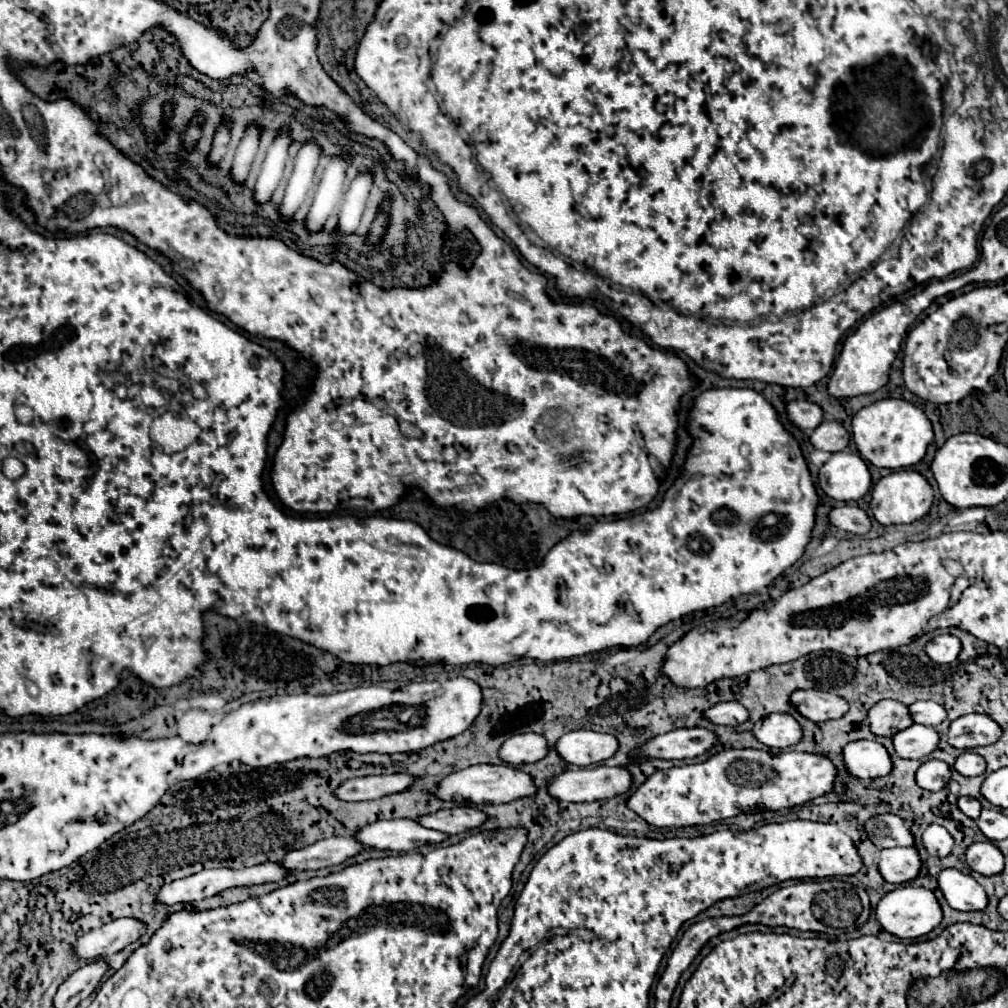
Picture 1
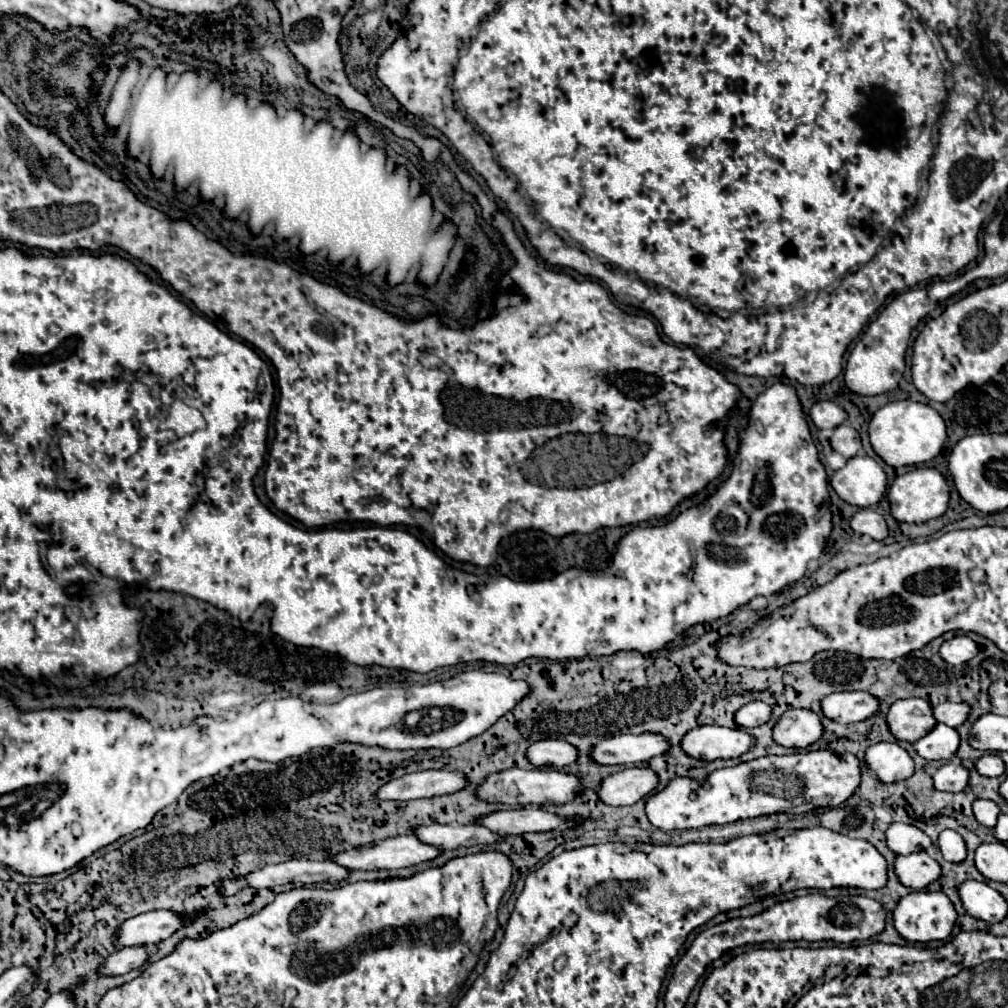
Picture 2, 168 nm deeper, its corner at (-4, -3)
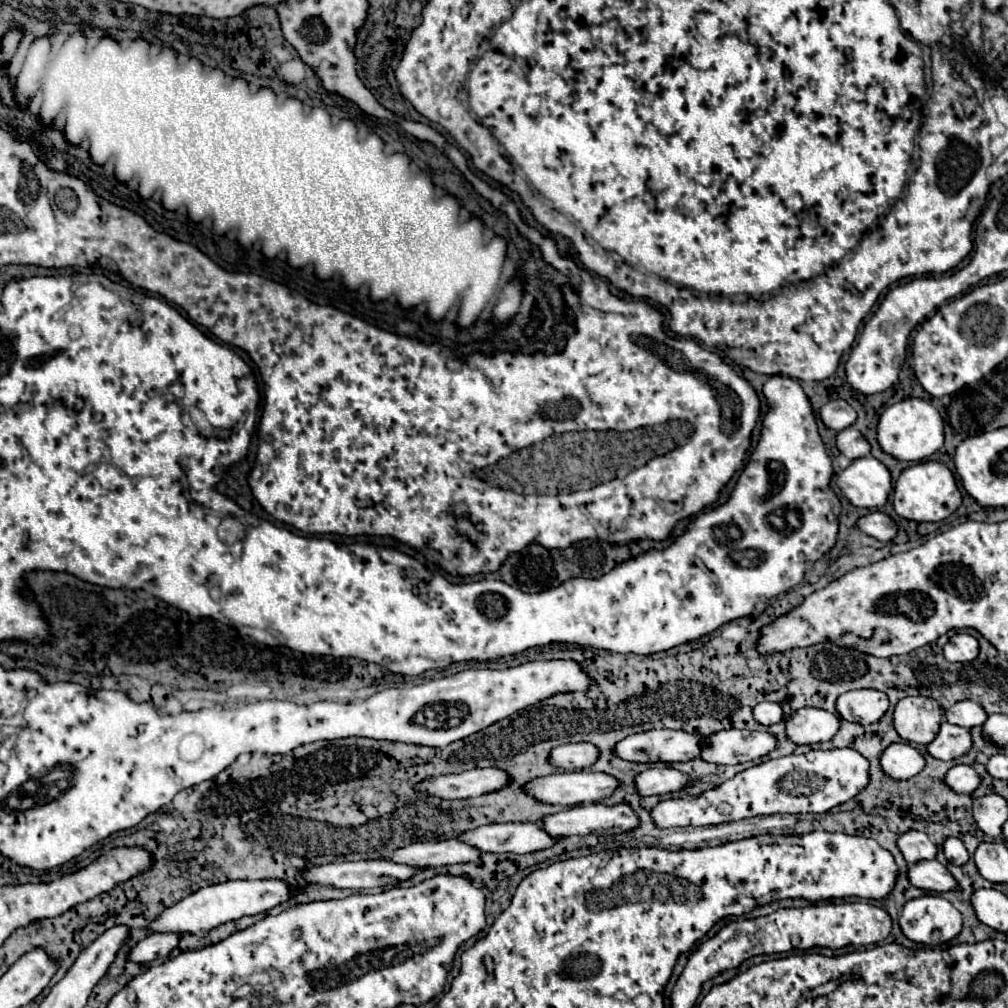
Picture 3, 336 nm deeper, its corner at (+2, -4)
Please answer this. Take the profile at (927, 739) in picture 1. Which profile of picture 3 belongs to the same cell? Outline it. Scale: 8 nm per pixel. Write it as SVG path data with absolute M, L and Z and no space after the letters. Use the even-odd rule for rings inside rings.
M943 722L939 734L935 736L935 740L929 742L925 748L927 748L927 754L933 756L933 758L955 760L955 758L963 756L965 752L969 752L971 734L969 734L967 728Z

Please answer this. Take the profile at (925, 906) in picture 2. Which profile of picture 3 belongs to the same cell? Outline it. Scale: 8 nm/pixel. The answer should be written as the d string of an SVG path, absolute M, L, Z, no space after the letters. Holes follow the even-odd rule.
M921 896L905 902L899 926L909 940L935 946L961 932L961 914L943 896Z

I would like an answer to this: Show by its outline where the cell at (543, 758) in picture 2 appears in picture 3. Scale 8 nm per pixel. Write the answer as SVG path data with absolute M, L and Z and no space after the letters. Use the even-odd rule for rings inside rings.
M579 742L579 744L561 744L555 746L549 752L549 762L555 768L563 768L563 770L583 770L587 766L591 766L597 760L599 752L593 744L587 742Z

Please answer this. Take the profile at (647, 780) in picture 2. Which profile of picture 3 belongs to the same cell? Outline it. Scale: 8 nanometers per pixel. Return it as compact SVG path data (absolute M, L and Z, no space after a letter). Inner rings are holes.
M649 768L635 776L635 788L643 796L671 794L681 790L687 782L689 778L675 768Z

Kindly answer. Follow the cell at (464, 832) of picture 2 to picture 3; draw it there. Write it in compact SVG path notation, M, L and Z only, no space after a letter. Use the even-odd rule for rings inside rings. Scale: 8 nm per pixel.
M523 822L523 824L495 824L495 826L479 826L479 830L467 830L467 834L459 834L461 842L467 842L481 852L515 852L527 854L535 850L549 848L557 842L541 830L539 824Z

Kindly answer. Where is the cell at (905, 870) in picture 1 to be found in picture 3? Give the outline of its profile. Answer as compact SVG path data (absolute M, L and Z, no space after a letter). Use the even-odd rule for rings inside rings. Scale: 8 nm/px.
M923 860L923 862L909 866L907 878L915 888L933 890L933 892L947 892L957 886L955 878L937 860Z

